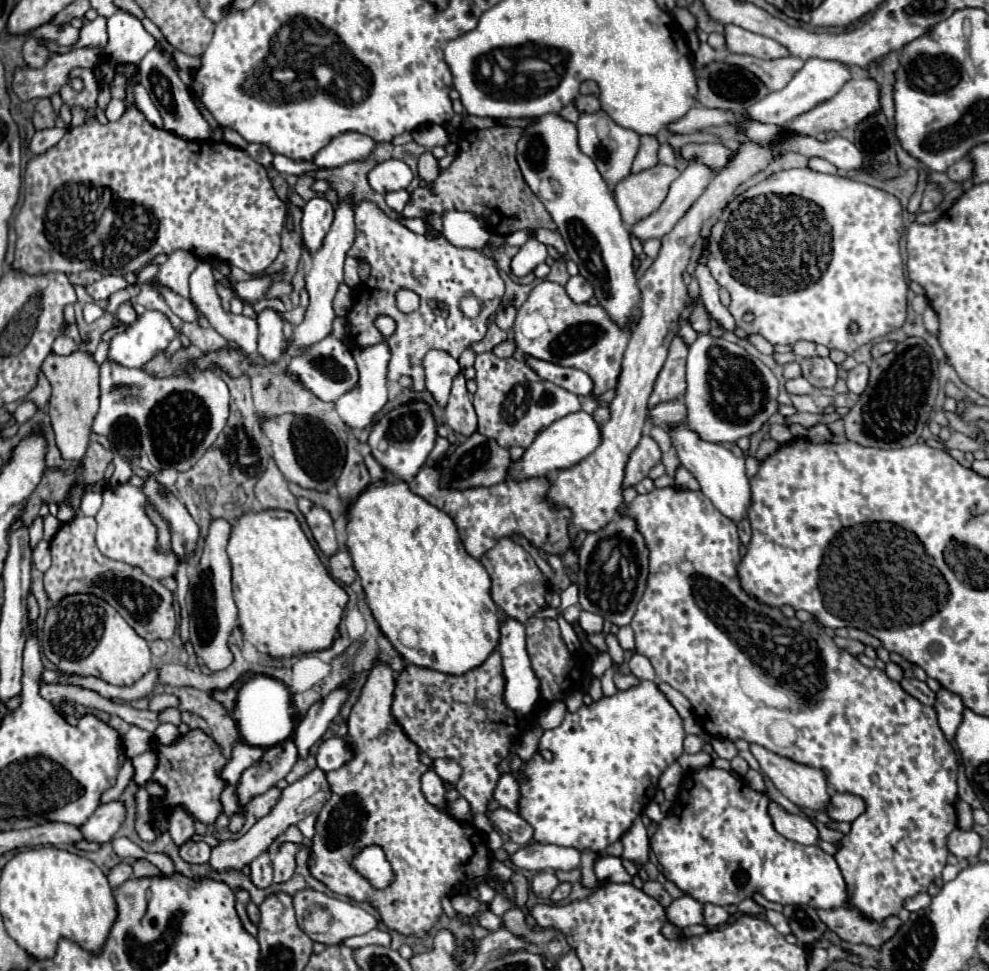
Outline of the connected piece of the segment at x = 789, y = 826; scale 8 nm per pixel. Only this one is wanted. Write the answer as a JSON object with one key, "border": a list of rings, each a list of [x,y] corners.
{"border":[[[778,803],[770,805],[770,817],[774,821],[774,827],[778,833],[782,833],[786,839],[796,841],[800,845],[818,845],[820,835],[814,823],[800,815],[792,815],[786,809],[782,809]]]}

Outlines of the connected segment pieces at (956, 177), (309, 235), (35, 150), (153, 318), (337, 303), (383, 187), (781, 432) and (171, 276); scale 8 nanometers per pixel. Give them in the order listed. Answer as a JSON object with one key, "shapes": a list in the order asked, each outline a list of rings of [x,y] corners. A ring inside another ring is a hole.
{"shapes":[[[[970,159],[956,161],[954,165],[948,167],[946,175],[948,175],[950,181],[956,181],[956,183],[962,183],[962,181],[970,179],[970,175],[972,175],[972,163],[970,163]]],[[[324,197],[310,199],[302,209],[302,237],[304,245],[314,253],[320,249],[328,227],[332,225],[334,205]]],[[[44,129],[44,131],[36,131],[32,141],[30,141],[30,151],[32,155],[42,155],[44,151],[48,151],[50,147],[54,147],[62,137],[64,137],[66,129]]],[[[146,311],[142,319],[132,323],[124,333],[114,335],[108,349],[108,359],[122,367],[142,369],[158,351],[176,337],[170,321],[158,311]]],[[[342,283],[334,297],[334,311],[336,315],[344,317],[350,311],[350,307],[352,307],[352,289],[346,283]]],[[[396,159],[378,163],[368,173],[370,187],[380,195],[386,195],[386,193],[398,191],[398,189],[406,189],[410,181],[412,181],[410,167],[404,161],[396,161]]],[[[772,425],[772,427],[770,427],[770,435],[772,435],[772,439],[778,441],[780,445],[784,445],[784,443],[788,443],[788,441],[794,439],[794,435],[790,433],[790,429],[788,429],[786,425]]],[[[174,251],[168,255],[166,263],[160,265],[158,279],[162,285],[170,287],[182,297],[188,297],[188,279],[196,269],[198,259],[190,251]]]]}

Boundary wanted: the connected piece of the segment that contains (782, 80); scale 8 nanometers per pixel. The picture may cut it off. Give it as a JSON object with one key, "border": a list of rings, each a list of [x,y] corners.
{"border":[[[728,53],[724,63],[732,63],[734,67],[744,67],[744,71],[752,71],[766,87],[768,91],[780,91],[788,85],[788,81],[800,71],[804,65],[802,59],[798,57],[784,57],[784,59],[756,59],[750,55],[732,55]]]}

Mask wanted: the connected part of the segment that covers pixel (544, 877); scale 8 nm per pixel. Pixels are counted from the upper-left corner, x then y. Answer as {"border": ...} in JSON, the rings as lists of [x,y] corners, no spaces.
{"border":[[[540,871],[536,873],[536,877],[532,879],[532,891],[540,897],[540,899],[548,899],[552,895],[552,891],[558,887],[558,879],[554,875],[554,871]]]}

